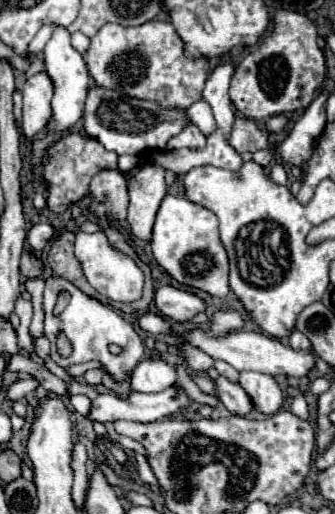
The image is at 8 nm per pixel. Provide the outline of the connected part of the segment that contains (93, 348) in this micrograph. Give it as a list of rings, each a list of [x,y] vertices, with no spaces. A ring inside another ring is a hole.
[[[51,277],[47,279],[47,287],[45,287],[45,297],[43,297],[43,307],[45,307],[45,335],[51,341],[51,359],[61,365],[61,367],[69,367],[73,363],[85,363],[85,361],[99,361],[103,365],[103,369],[111,375],[111,379],[115,379],[117,383],[123,383],[131,371],[135,369],[135,365],[145,357],[145,345],[141,341],[141,337],[137,335],[137,331],[133,329],[131,323],[127,323],[119,313],[115,313],[111,307],[99,303],[93,297],[87,297],[85,293],[81,293],[75,285],[71,285],[69,281],[61,279],[61,277]],[[61,291],[67,291],[71,295],[71,301],[67,305],[67,309],[55,317],[53,315],[53,307],[57,303],[57,295]],[[59,329],[63,329],[63,333],[67,335],[67,339],[73,345],[73,353],[69,357],[61,357],[57,355],[57,347],[55,347],[55,337],[59,333]],[[117,343],[123,347],[121,355],[111,355],[109,353],[109,345]]]

